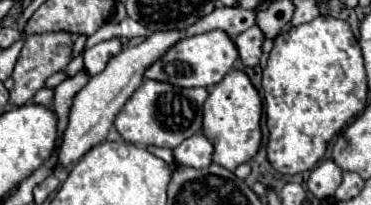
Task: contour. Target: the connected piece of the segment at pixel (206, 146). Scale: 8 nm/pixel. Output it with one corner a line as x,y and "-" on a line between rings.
193,135
173,149
173,157
177,165
193,167
193,169
207,167
211,163
211,155
213,155
213,145
205,135

